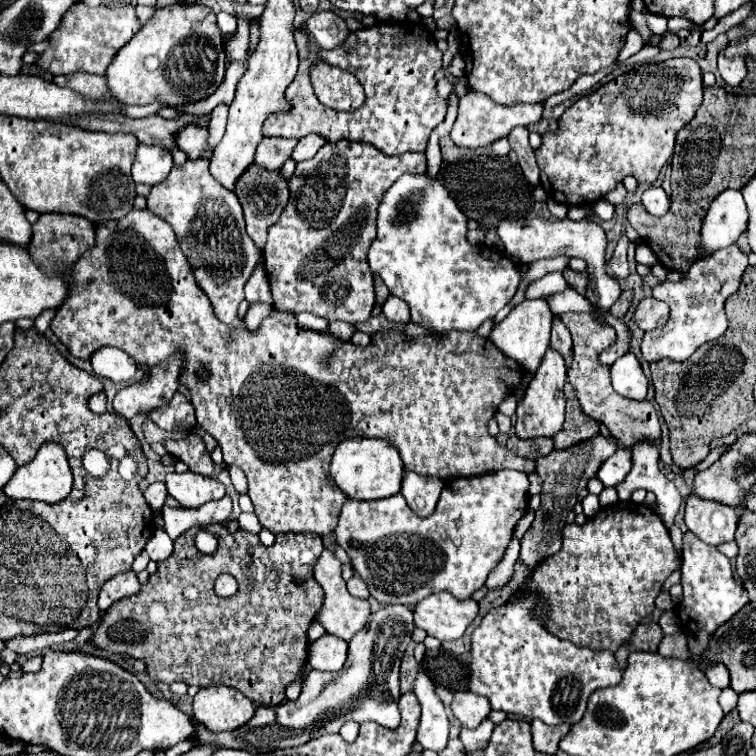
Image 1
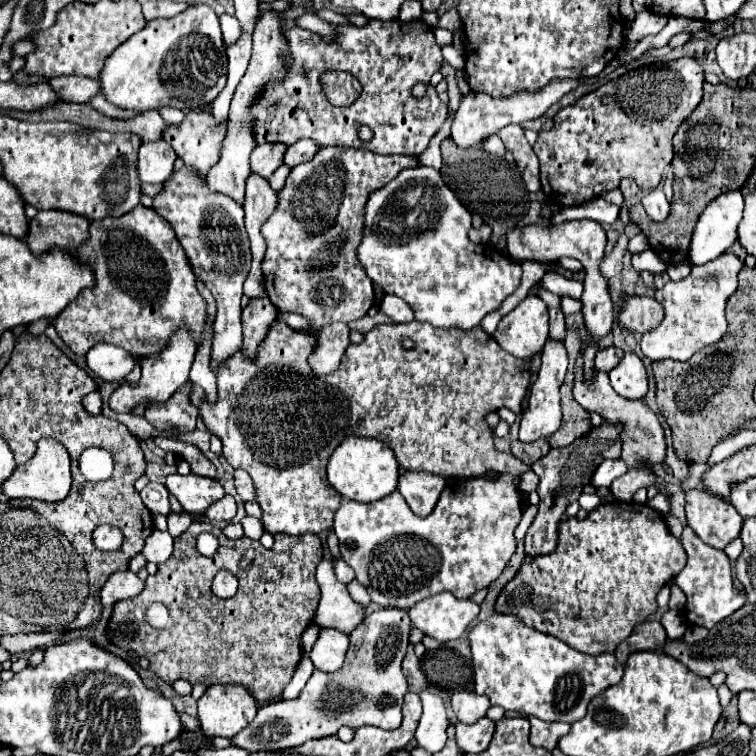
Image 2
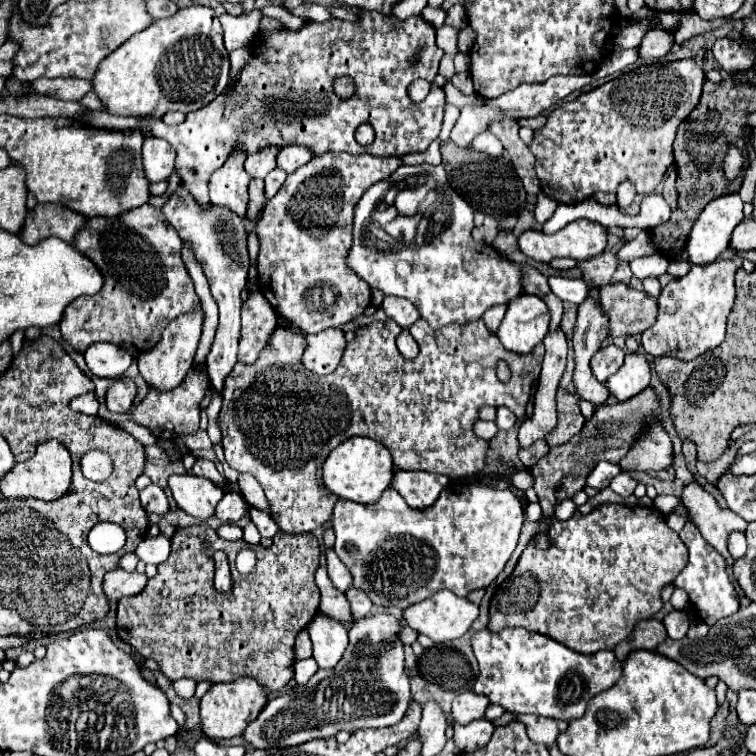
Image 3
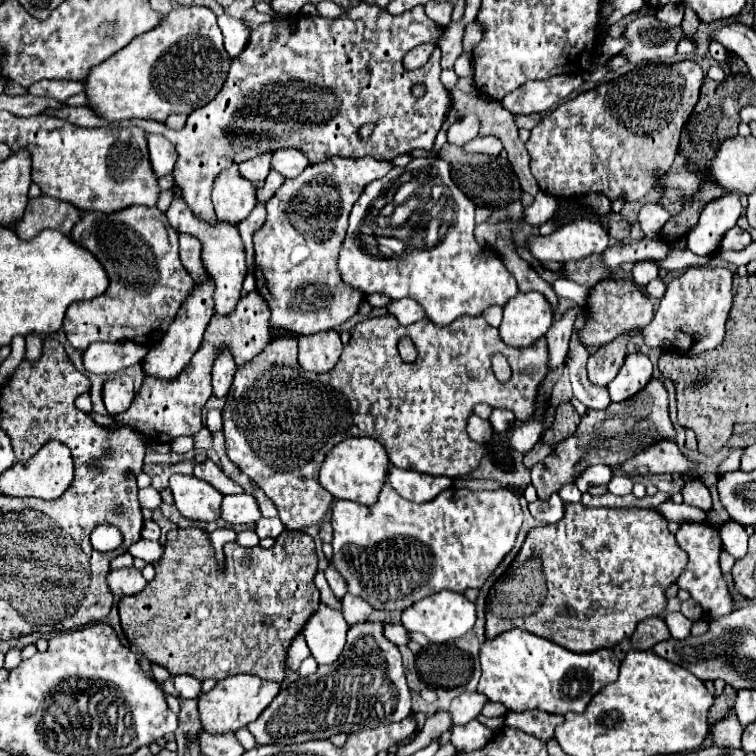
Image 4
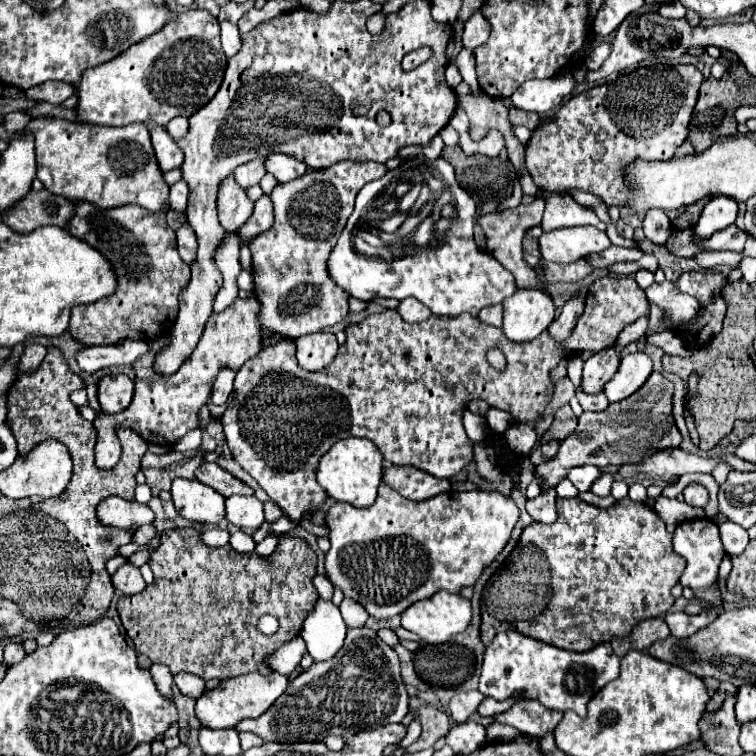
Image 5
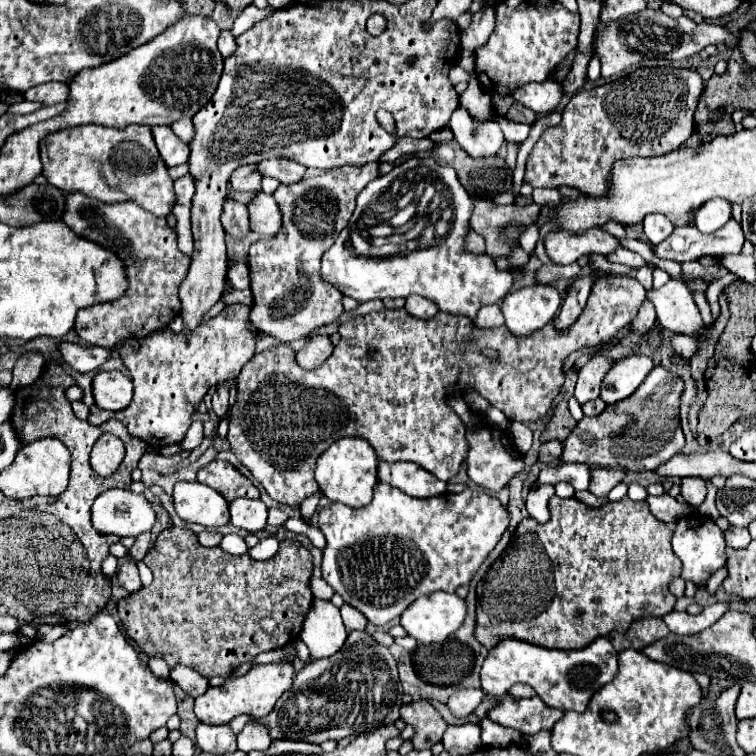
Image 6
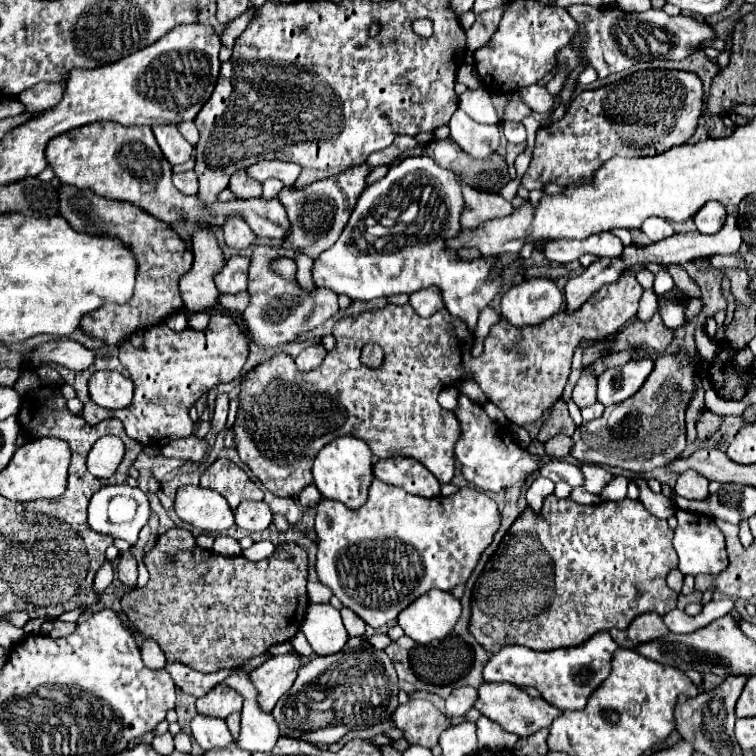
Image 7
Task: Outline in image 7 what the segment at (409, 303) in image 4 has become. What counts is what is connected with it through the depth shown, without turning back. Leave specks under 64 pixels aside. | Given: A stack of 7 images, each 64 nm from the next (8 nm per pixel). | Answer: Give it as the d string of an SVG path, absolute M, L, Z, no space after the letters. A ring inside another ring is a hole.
M422 288L410 296L410 306L424 318L432 316L434 312L444 308L444 300L440 300L440 292L436 288Z

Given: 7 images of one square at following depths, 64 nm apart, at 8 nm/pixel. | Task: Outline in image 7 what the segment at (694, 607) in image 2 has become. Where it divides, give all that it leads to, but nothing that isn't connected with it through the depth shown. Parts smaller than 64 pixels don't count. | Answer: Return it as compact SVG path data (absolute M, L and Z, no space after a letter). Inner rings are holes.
M676 510L676 530L674 530L674 550L680 558L680 572L682 574L720 574L728 566L728 554L724 546L724 536L714 524L712 518L702 514L692 514L686 510Z

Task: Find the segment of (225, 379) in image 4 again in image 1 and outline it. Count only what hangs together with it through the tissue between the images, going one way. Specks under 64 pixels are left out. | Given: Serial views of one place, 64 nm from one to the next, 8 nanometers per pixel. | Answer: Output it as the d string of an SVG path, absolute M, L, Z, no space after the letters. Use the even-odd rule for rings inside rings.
M188 160L182 166L174 166L172 172L168 174L168 178L152 188L152 192L148 194L148 210L154 212L156 216L160 216L162 220L166 220L174 228L180 250L188 258L198 286L210 298L216 318L222 324L228 324L230 328L240 328L242 320L238 318L238 304L244 300L244 284L250 278L250 274L254 272L256 264L260 262L260 252L254 246L254 242L250 240L250 236L246 234L242 206L240 206L238 198L232 192L228 192L226 188L222 188L210 176L208 160L196 160L196 162Z

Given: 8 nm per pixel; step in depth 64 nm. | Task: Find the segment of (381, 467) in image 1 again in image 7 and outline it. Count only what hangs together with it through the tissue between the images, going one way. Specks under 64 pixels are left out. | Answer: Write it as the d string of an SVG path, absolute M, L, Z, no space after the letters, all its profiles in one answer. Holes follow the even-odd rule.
M354 436L336 438L328 446L324 446L320 454L314 458L314 466L312 466L314 484L324 498L338 500L348 508L360 508L368 498L370 482L374 480L372 462L374 462L372 452L360 438Z

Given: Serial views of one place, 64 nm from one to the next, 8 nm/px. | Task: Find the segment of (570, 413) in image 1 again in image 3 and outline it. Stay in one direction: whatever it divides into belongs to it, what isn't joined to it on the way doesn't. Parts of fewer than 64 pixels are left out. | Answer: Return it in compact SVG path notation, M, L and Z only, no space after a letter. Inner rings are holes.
M560 388L556 402L558 402L558 424L544 438L548 446L558 446L562 442L568 442L574 434L580 432L580 428L584 424L584 416L580 414L578 400L574 394L568 394L564 388Z

